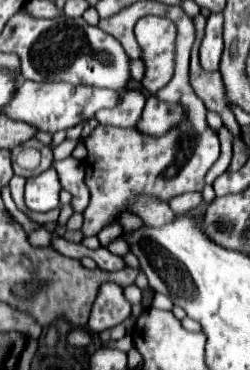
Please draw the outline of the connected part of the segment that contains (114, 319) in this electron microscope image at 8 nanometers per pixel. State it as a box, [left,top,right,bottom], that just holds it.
[88,283,130,333]

